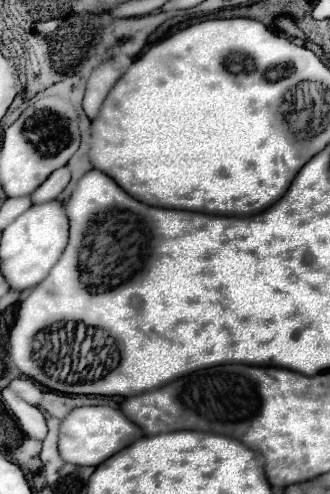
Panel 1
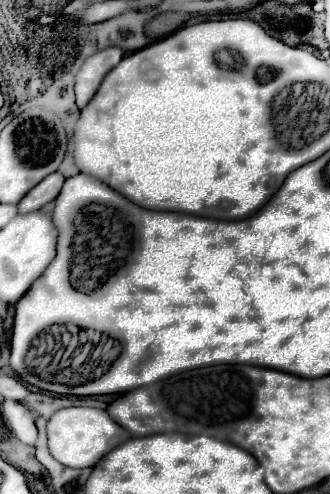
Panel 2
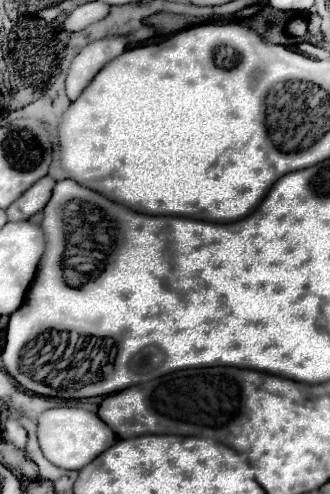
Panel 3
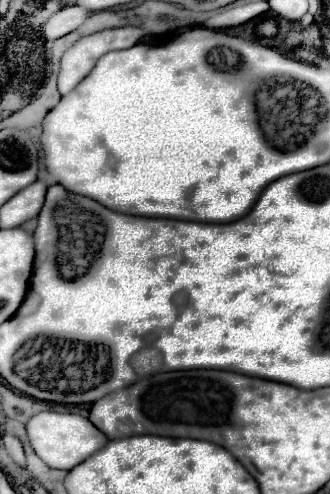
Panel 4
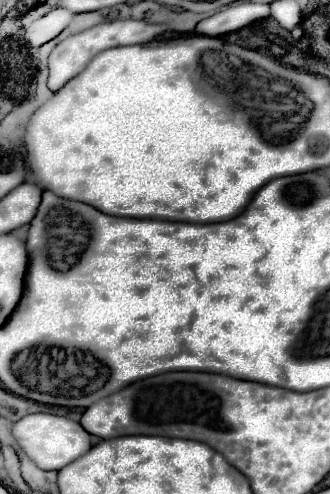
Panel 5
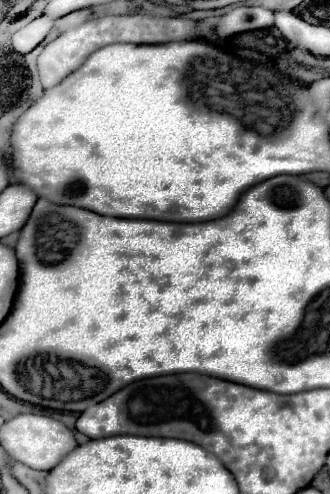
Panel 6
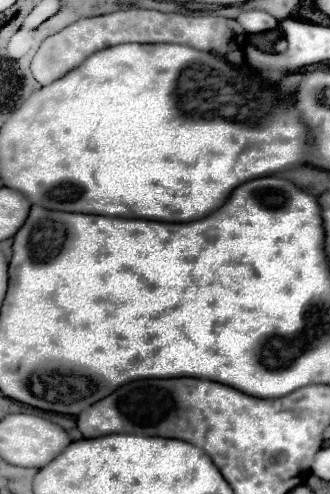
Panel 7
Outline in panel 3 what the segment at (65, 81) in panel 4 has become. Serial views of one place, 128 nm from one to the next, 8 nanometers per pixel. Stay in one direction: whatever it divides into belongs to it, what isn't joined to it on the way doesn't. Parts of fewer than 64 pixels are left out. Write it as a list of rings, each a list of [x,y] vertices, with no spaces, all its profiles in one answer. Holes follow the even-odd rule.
[[[108,36],[86,44],[72,60],[66,76],[66,94],[70,100],[80,96],[82,88],[90,84],[96,72],[112,58],[120,56],[128,46],[126,36]]]

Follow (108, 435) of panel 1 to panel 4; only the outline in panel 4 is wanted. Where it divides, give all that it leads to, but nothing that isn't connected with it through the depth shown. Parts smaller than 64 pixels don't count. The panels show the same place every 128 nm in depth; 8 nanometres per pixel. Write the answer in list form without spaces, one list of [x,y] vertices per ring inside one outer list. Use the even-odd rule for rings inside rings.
[[[40,412],[32,416],[26,422],[26,436],[38,458],[44,460],[50,468],[60,470],[72,470],[76,464],[84,462],[86,456],[92,456],[92,452],[98,452],[108,442],[108,438],[96,426],[92,426],[88,418],[62,412]]]

